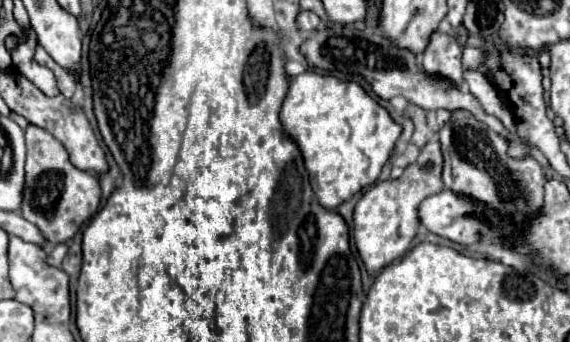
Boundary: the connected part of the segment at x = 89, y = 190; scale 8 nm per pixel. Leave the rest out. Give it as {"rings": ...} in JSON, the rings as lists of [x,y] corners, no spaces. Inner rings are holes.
{"rings":[[[36,125],[26,127],[26,187],[22,201],[22,217],[34,223],[44,237],[58,245],[72,239],[80,227],[98,211],[100,207],[100,183],[98,177],[86,171],[76,169],[64,145],[54,139],[46,129]]]}

